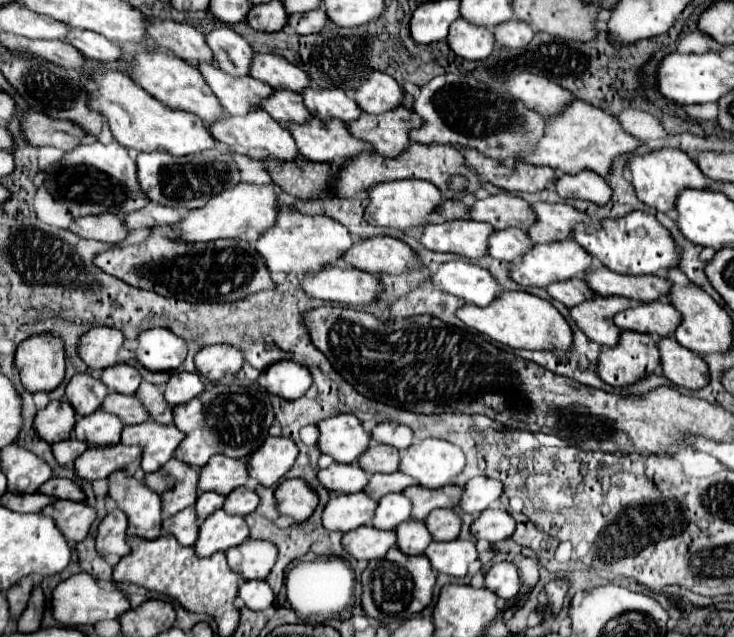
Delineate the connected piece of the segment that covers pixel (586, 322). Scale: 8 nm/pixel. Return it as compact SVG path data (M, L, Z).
M596 296L594 300L586 300L578 306L574 306L570 312L572 312L572 318L576 320L576 324L584 330L584 334L590 340L594 340L602 346L616 346L622 330L612 322L612 318L618 312L628 310L630 306L632 306L632 300L628 300L628 298Z

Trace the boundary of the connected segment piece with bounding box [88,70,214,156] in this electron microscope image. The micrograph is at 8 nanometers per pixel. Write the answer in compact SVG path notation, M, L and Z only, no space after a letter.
M96 72L90 76L96 82L98 92L90 92L88 106L108 118L110 130L114 138L136 152L168 152L174 156L186 156L200 150L214 148L214 138L206 130L204 122L188 112L170 110L152 98L144 88L140 88L134 80L130 80L122 72Z

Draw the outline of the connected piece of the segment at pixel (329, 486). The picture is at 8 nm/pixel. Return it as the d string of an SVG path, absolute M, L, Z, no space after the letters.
M332 462L328 468L318 470L320 484L330 492L342 492L342 494L362 492L368 478L370 476L362 468L358 468L356 462L352 464Z

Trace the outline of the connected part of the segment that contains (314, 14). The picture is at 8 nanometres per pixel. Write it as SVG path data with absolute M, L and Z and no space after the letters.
M310 10L304 14L290 14L288 16L288 26L296 32L296 34L316 34L324 28L326 24L326 12L318 10Z

